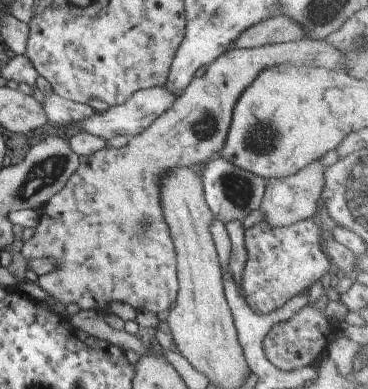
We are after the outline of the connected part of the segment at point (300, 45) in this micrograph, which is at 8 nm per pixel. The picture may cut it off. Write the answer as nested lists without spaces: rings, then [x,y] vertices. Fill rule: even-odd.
[[[300,39],[294,42],[274,43],[273,45],[264,45],[259,47],[250,47],[249,49],[237,49],[236,47],[228,49],[224,54],[221,54],[212,64],[207,66],[206,72],[203,76],[192,77],[192,80],[183,88],[180,94],[176,97],[176,100],[169,106],[164,114],[161,114],[158,118],[155,118],[150,126],[147,126],[140,134],[127,138],[127,143],[119,148],[104,146],[100,150],[89,154],[88,156],[79,155],[77,160],[76,170],[72,173],[72,176],[66,181],[64,188],[53,194],[47,203],[39,210],[39,224],[35,226],[33,237],[28,238],[27,242],[22,245],[21,255],[26,259],[32,258],[50,258],[57,268],[54,267],[50,272],[37,276],[37,285],[58,304],[63,304],[65,307],[67,304],[76,304],[78,310],[94,310],[99,314],[108,313],[108,304],[110,302],[122,302],[122,304],[128,304],[132,306],[136,311],[150,312],[150,314],[157,315],[158,312],[164,312],[168,310],[175,302],[175,296],[177,293],[178,283],[176,278],[176,259],[175,250],[173,249],[173,242],[170,238],[169,228],[163,217],[161,209],[161,202],[159,197],[161,182],[161,175],[173,171],[177,167],[198,166],[198,164],[204,164],[210,158],[218,156],[219,152],[224,146],[224,141],[227,135],[229,127],[229,120],[231,119],[231,112],[233,106],[240,96],[240,93],[246,88],[252,79],[264,68],[269,66],[290,63],[292,65],[307,65],[308,67],[314,67],[330,71],[336,71],[338,68],[338,60],[340,60],[340,68],[344,66],[346,58],[341,51],[338,51],[335,47],[332,47],[329,43],[326,43],[324,39]]]

